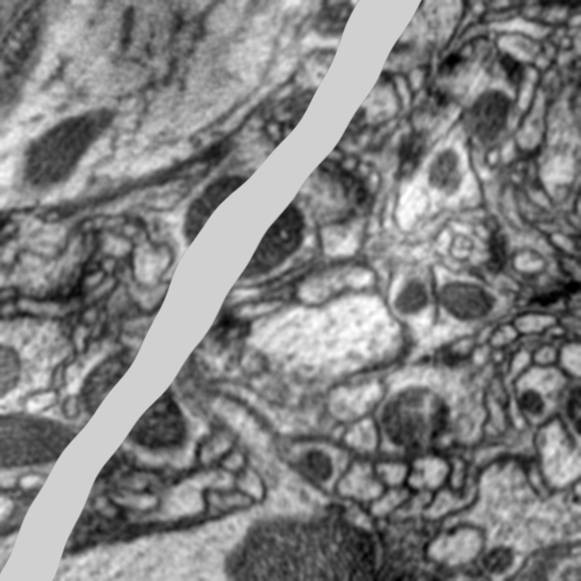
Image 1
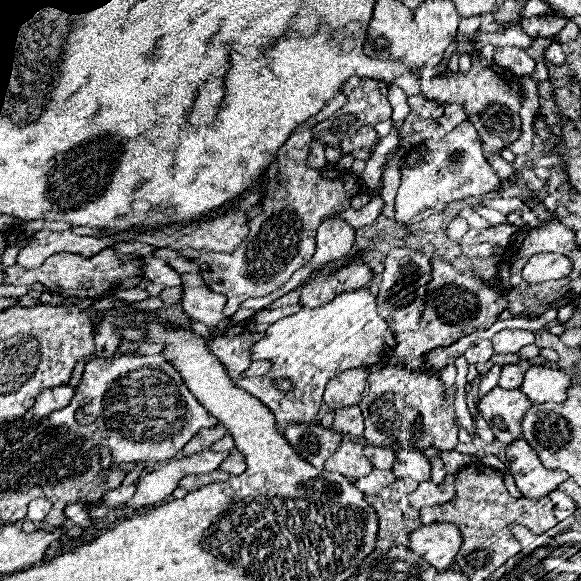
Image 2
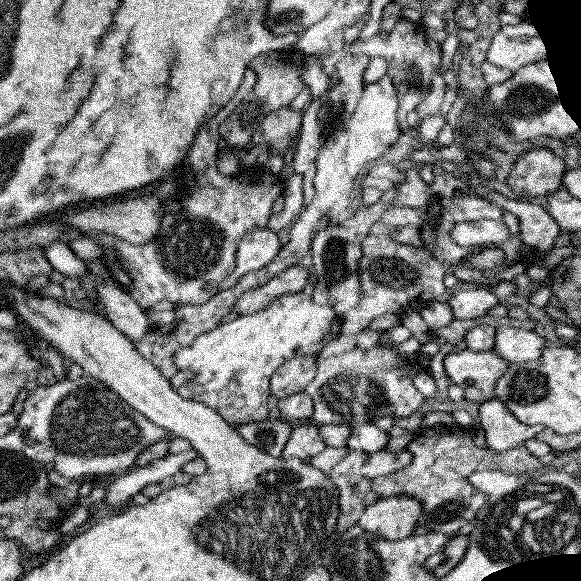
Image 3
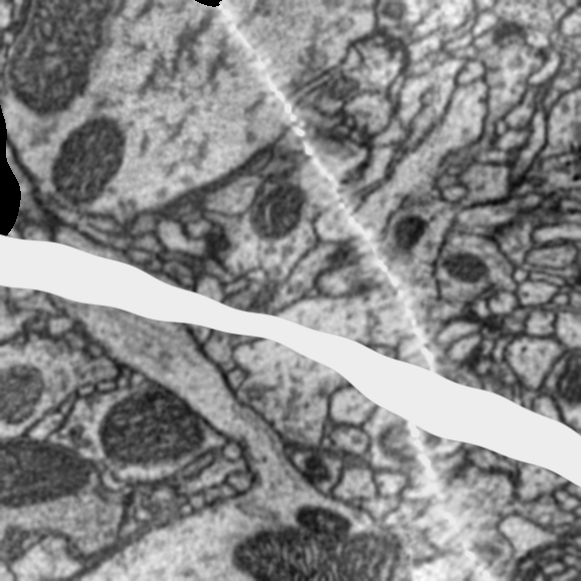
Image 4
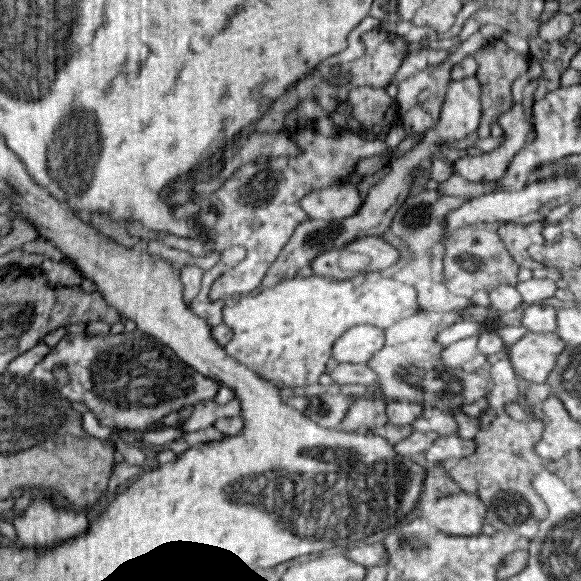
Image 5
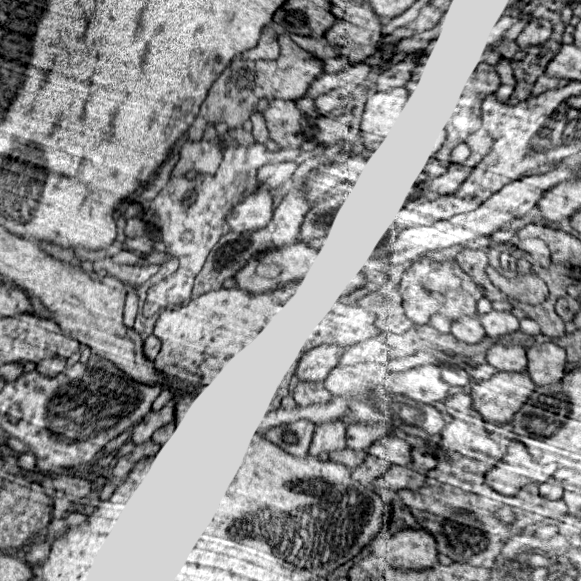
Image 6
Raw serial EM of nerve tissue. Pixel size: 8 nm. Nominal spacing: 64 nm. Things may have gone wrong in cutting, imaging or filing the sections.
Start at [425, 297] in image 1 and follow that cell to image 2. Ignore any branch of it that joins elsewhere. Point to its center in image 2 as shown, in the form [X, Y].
[401, 298]

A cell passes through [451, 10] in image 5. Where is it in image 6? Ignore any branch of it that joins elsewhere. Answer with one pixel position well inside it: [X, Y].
[357, 33]

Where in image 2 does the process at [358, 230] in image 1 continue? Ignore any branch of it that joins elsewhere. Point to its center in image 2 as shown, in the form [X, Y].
[334, 241]

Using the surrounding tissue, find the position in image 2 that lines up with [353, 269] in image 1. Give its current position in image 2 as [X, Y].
[348, 264]

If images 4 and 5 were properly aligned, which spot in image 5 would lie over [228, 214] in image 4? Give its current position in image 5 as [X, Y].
[206, 195]

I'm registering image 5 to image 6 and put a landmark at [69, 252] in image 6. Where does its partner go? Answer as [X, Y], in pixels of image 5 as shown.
[122, 234]

